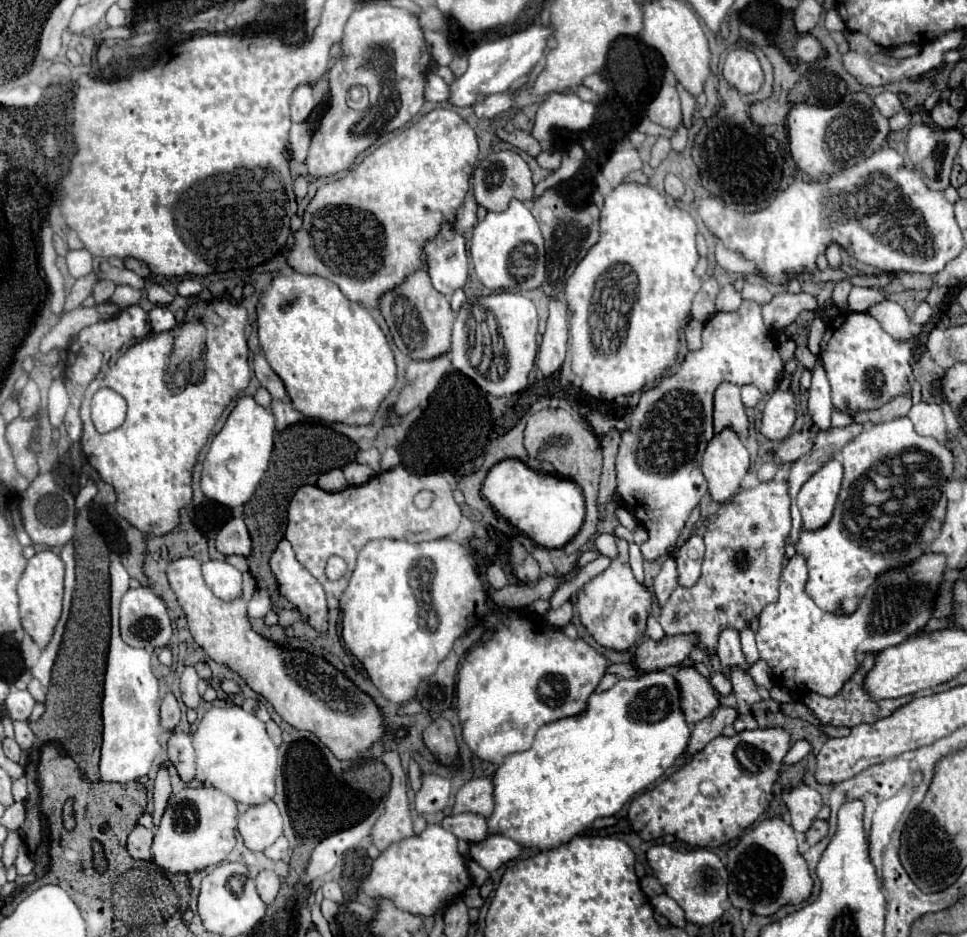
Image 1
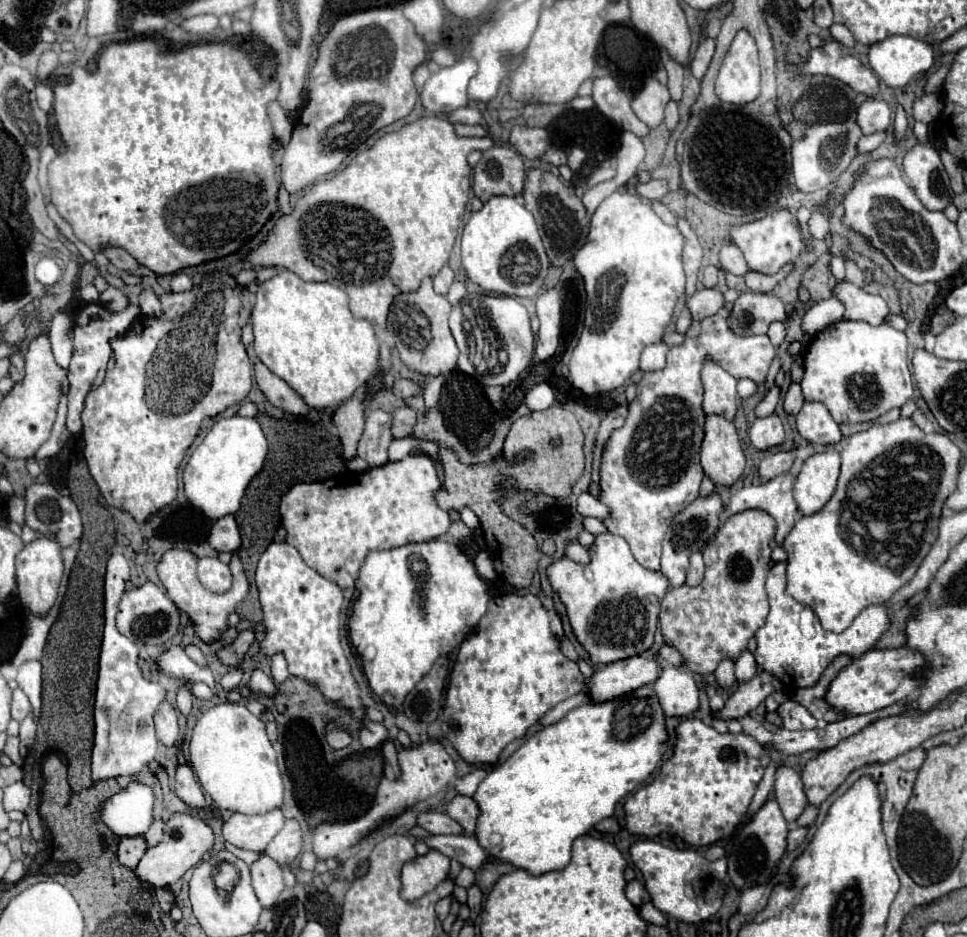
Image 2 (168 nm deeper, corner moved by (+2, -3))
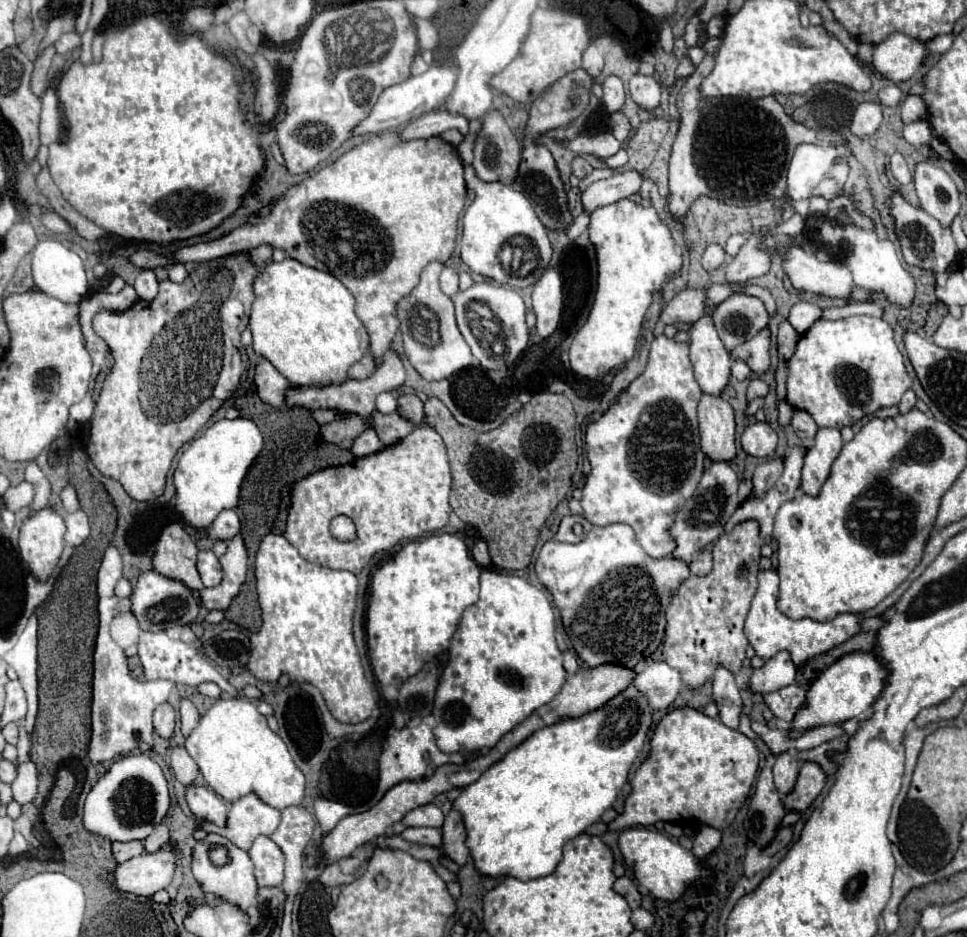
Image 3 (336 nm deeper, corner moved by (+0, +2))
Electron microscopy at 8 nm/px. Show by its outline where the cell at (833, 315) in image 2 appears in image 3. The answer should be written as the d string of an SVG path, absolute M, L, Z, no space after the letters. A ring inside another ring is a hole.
M799 302L799 304L795 304L791 308L787 320L799 334L803 334L819 320L819 316L821 316L821 308L819 306L811 304L811 302Z

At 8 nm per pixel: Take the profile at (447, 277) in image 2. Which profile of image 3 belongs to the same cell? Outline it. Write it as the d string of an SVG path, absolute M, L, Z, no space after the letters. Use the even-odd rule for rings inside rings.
M445 268L441 272L441 290L447 296L453 296L459 290L459 278L457 278L457 272L453 268Z

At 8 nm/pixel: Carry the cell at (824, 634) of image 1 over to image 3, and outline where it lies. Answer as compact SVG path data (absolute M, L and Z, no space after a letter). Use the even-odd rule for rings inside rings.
M775 570L761 572L759 574L759 588L755 592L755 598L751 602L751 608L749 608L749 614L745 620L745 636L747 636L749 644L753 646L755 654L761 656L763 660L773 658L781 650L789 650L795 666L803 666L809 658L823 654L823 652L831 650L833 646L843 644L845 640L849 640L851 636L855 636L859 632L861 618L857 614L839 614L837 618L833 618L829 622L817 622L817 620L809 620L809 618L791 620L775 608L777 594L779 594L777 572Z

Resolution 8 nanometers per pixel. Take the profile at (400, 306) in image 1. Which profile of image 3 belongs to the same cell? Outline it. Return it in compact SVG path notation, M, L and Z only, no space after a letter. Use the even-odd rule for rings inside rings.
M429 262L421 272L421 282L413 288L409 296L399 302L399 322L403 332L403 348L413 364L413 368L425 380L443 380L453 376L455 372L471 366L473 354L467 342L463 340L457 322L455 322L455 308L449 296L445 296L439 288L439 274L443 270L443 262Z

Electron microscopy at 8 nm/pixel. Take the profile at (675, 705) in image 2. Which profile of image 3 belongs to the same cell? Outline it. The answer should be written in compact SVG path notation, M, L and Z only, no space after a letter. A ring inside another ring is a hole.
M651 662L633 678L635 688L651 702L653 710L665 710L681 692L681 674L667 662Z

